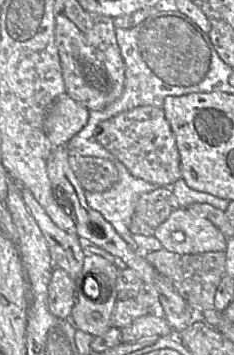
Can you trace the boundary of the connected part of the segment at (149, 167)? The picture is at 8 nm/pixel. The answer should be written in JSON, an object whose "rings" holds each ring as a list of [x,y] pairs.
{"rings":[[[138,106],[122,112],[102,122],[95,139],[138,179],[170,188],[182,177],[175,136],[162,107]]]}

